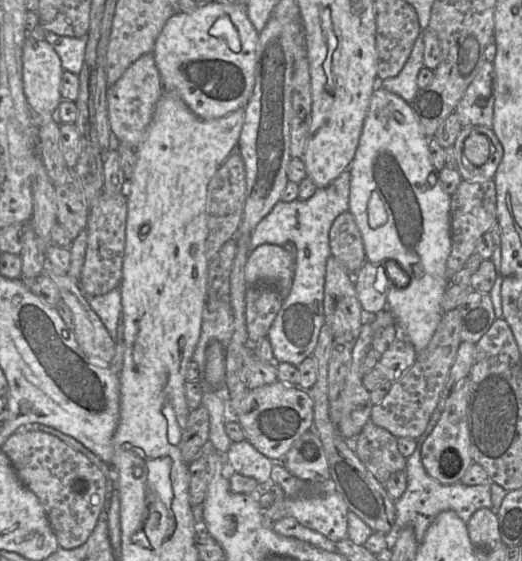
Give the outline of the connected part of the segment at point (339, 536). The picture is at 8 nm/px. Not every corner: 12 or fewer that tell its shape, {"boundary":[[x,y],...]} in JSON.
{"boundary":[[282,464],[271,471],[289,516],[336,543],[348,538],[348,508],[337,493],[311,496]]}

